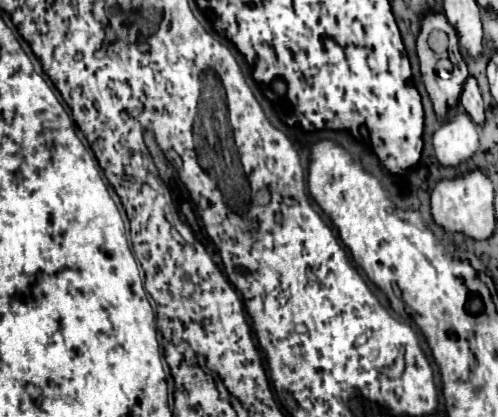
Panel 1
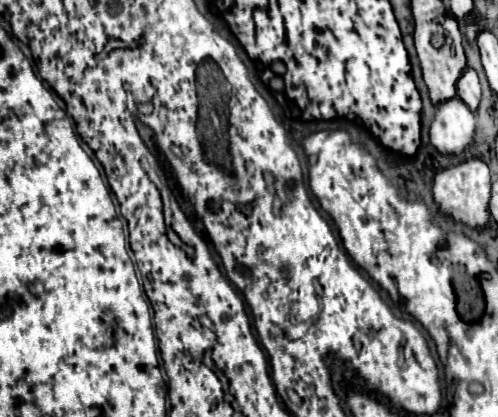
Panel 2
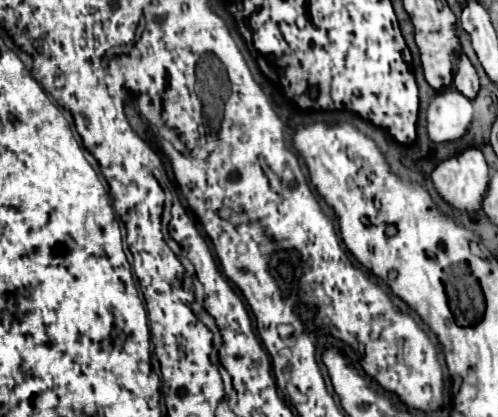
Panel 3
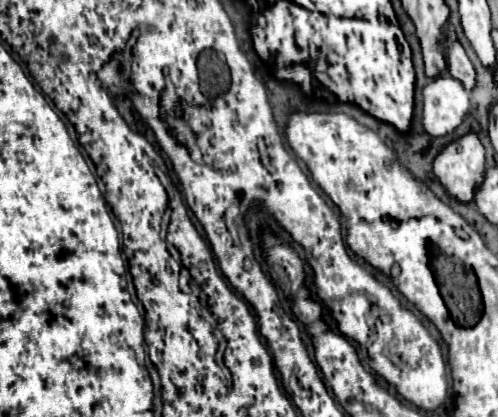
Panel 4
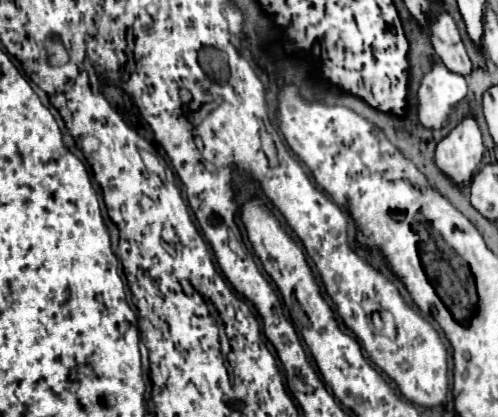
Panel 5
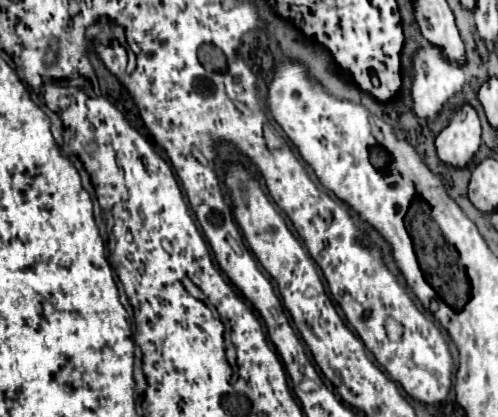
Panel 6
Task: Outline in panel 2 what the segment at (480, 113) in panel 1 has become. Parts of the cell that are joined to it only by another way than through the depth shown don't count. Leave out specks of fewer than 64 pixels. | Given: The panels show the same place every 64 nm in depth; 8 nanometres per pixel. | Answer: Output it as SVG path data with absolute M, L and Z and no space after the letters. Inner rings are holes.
M466 68L464 76L458 80L456 88L458 88L458 98L476 114L478 104L480 104L480 82L478 82L476 72L472 68Z

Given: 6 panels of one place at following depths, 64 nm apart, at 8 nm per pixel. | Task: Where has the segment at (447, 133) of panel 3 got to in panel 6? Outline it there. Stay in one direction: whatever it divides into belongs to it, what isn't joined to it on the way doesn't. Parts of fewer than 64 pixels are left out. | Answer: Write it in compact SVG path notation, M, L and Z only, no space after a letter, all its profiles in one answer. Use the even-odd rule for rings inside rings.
M426 46L422 50L418 50L414 54L414 68L416 68L416 76L414 76L414 86L412 86L412 100L414 100L414 112L418 118L424 120L434 120L444 104L456 96L458 92L462 92L464 88L464 70L456 68L456 64L448 64L448 60L444 60L440 56L440 52L436 52L436 48Z

